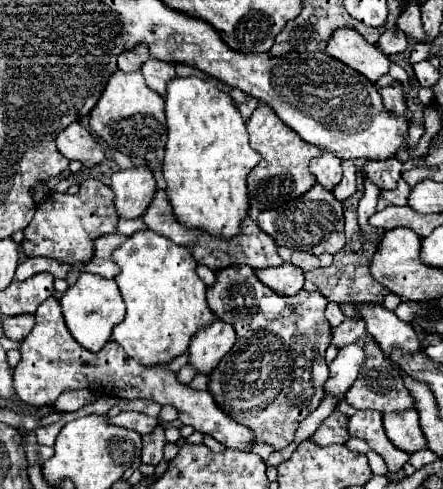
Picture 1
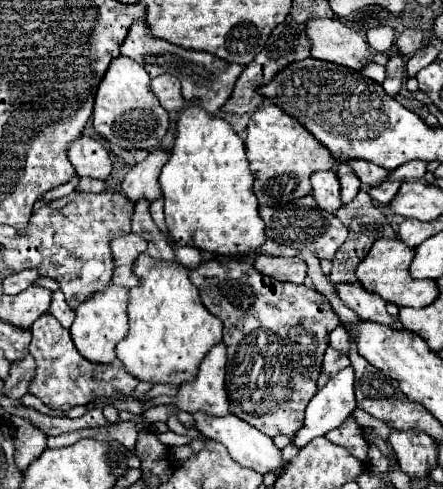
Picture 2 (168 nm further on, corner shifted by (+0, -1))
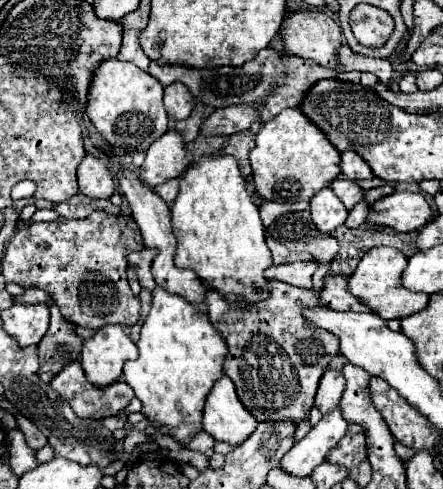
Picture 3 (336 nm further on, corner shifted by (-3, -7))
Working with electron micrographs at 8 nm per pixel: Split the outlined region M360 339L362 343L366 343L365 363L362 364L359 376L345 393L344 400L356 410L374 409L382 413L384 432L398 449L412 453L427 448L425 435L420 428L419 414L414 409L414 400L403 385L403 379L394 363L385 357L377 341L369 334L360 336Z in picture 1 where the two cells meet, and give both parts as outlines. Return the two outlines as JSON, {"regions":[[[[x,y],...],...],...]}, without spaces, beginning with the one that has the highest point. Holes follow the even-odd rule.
{"regions":[[[[369,334],[360,336],[360,339],[362,339],[362,343],[366,343],[366,359],[365,363],[362,364],[359,376],[357,376],[349,391],[344,395],[344,400],[347,401],[347,404],[350,404],[356,410],[374,409],[382,413],[382,415],[388,412],[414,409],[412,395],[403,385],[403,379],[398,370],[395,369],[394,363],[388,357],[385,357],[385,353],[382,352],[377,341]]],[[[417,409],[401,412],[388,412],[382,415],[384,432],[387,438],[405,452],[416,452],[427,448],[425,435],[420,428]]]]}

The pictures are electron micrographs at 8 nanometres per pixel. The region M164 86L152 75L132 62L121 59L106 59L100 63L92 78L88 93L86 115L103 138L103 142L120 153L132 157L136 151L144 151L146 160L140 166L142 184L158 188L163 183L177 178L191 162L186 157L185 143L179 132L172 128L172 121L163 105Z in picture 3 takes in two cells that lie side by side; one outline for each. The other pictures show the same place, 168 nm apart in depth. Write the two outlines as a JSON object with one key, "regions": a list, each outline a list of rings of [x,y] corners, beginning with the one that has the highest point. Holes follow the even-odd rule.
{"regions":[[[[106,59],[100,63],[92,78],[88,93],[86,115],[103,138],[103,142],[120,153],[132,157],[136,151],[146,152],[148,147],[162,138],[172,127],[172,121],[163,105],[164,86],[152,75],[132,62]]],[[[171,127],[146,153],[146,160],[140,166],[139,178],[142,184],[158,188],[163,183],[177,178],[191,162],[186,157],[185,143],[179,132]]]]}

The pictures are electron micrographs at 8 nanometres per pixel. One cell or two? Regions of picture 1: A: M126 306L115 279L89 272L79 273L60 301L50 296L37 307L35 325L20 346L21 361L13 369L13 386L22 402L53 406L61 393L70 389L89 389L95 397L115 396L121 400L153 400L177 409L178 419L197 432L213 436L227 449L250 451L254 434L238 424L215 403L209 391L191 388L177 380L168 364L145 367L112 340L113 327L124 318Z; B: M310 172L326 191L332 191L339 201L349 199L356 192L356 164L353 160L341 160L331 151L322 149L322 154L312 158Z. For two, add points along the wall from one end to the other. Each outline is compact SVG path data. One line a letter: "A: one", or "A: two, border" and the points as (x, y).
A: two, border (60, 301), (59, 308), (64, 324), (82, 347), (97, 351), (111, 339)
B: two, border (342, 160), (340, 164), (341, 179), (332, 188), (332, 191)

